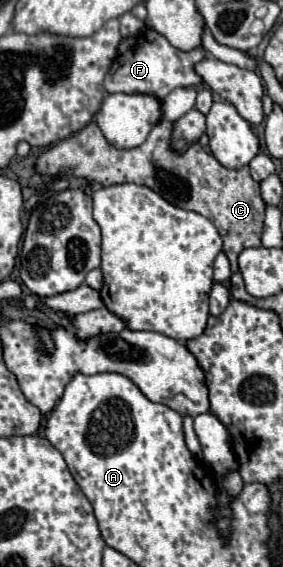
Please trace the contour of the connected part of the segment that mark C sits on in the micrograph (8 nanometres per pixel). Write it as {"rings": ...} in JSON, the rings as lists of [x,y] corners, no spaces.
{"rings":[[[161,119],[151,133],[147,135],[145,143],[133,149],[117,149],[113,147],[101,133],[101,129],[97,127],[95,121],[91,121],[87,127],[83,127],[79,133],[55,143],[47,153],[43,153],[37,159],[37,171],[43,175],[73,175],[73,177],[83,177],[87,181],[97,181],[101,185],[121,185],[121,183],[137,183],[137,185],[145,185],[149,189],[153,189],[155,193],[159,193],[163,199],[167,199],[169,203],[173,203],[175,207],[187,209],[187,211],[195,211],[203,217],[207,217],[219,231],[219,235],[223,237],[223,253],[227,255],[229,263],[231,263],[231,271],[237,273],[237,253],[241,253],[241,249],[247,247],[257,247],[261,243],[261,231],[263,231],[263,219],[261,213],[265,211],[265,203],[259,195],[259,185],[257,181],[253,181],[253,177],[249,175],[249,167],[241,167],[237,169],[225,169],[211,153],[205,153],[205,149],[199,143],[191,143],[187,147],[185,153],[177,153],[171,149],[171,137],[173,137],[173,123]]]}

